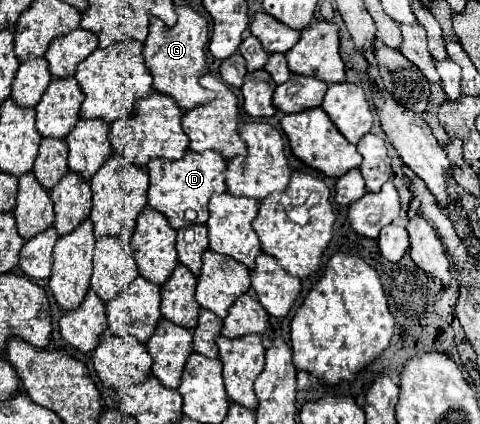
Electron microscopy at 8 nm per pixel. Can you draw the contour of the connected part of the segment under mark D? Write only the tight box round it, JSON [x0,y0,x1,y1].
[148,151,226,229]

